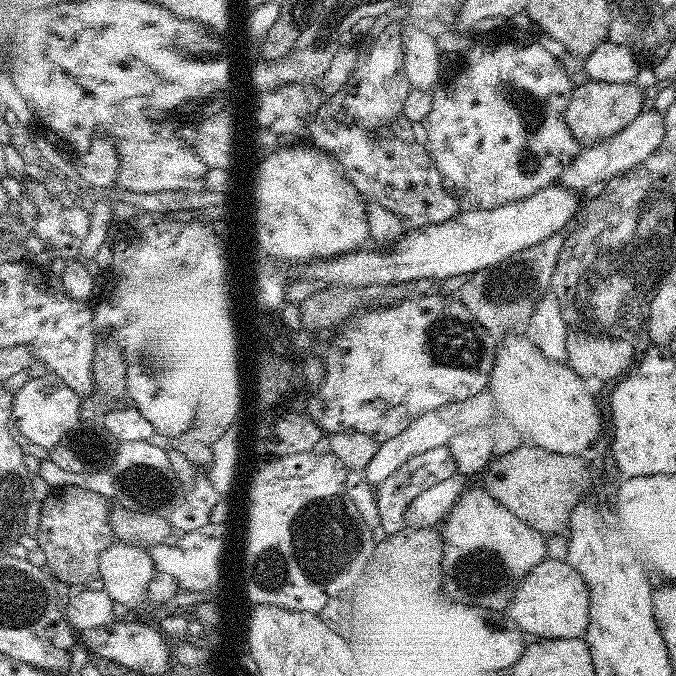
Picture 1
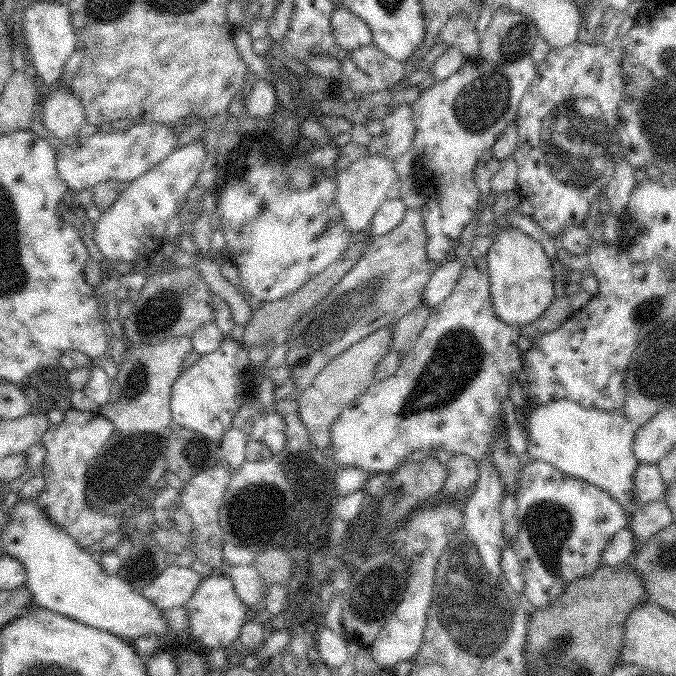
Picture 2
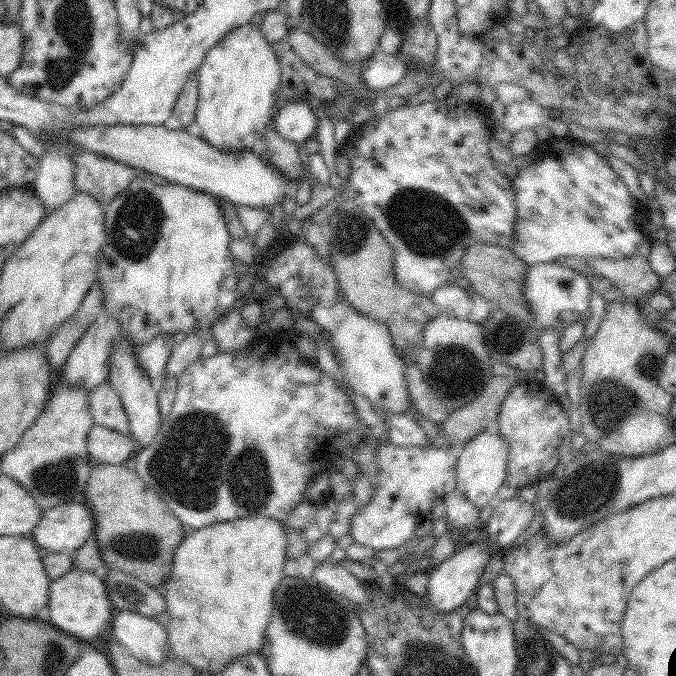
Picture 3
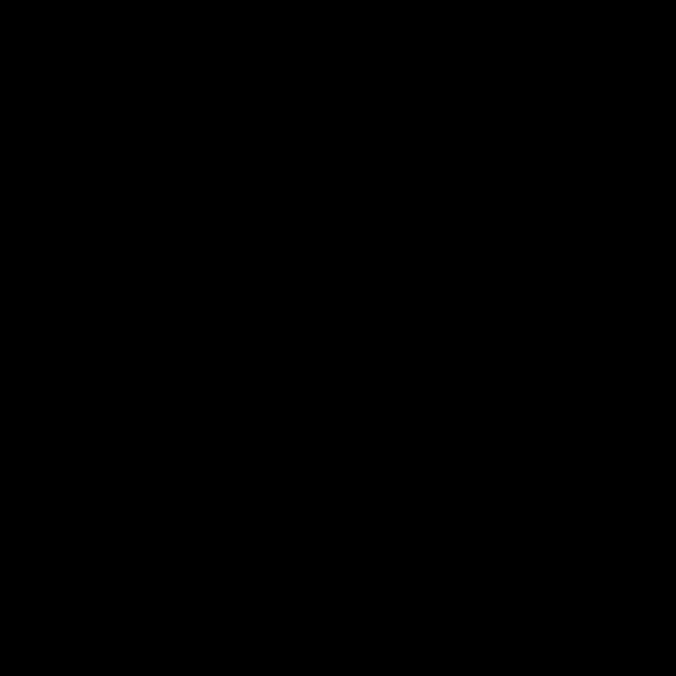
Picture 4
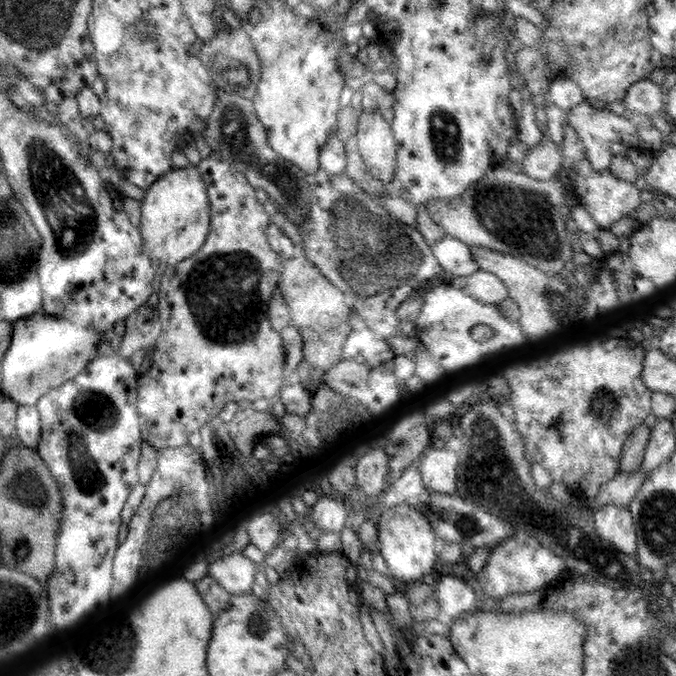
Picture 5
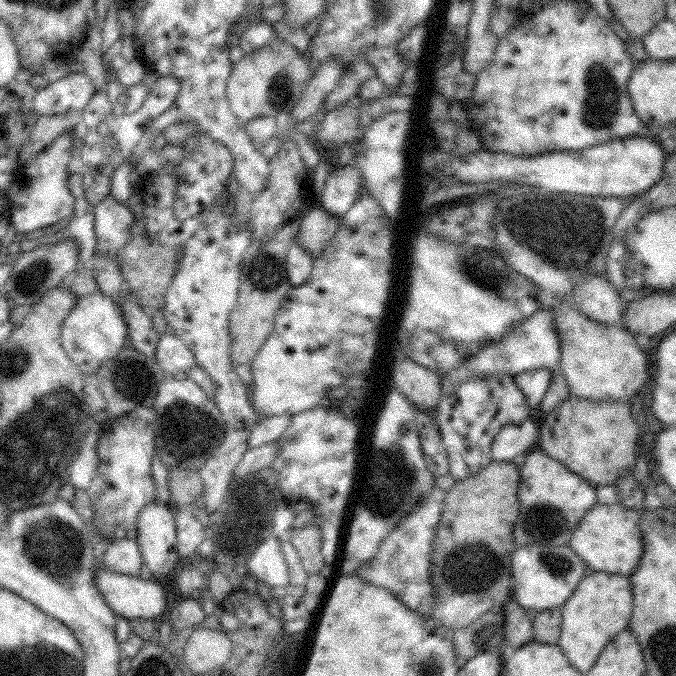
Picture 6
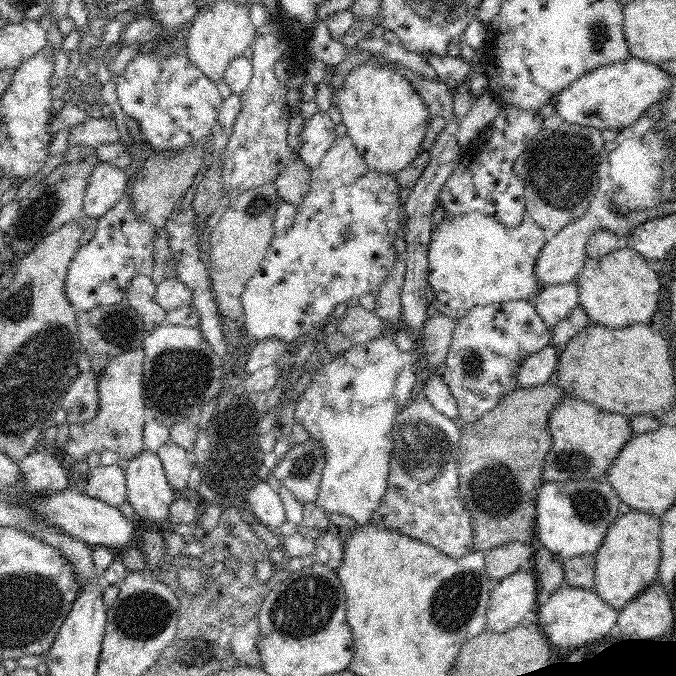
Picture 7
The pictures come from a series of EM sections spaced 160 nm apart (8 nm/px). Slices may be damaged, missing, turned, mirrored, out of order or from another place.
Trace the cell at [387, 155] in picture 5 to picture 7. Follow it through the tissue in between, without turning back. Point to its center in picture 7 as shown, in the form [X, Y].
[222, 31]

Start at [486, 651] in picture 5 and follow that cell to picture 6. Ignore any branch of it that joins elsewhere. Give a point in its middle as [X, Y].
[32, 666]

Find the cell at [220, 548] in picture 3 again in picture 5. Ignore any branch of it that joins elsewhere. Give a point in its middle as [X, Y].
[141, 645]

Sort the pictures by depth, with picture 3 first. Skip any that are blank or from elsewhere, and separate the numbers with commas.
3, 1, 6, 7, 2, 5

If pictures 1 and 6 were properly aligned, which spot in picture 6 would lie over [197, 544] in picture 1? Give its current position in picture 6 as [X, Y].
[212, 488]

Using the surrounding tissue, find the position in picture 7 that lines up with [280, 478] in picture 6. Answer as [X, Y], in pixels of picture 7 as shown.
[257, 413]

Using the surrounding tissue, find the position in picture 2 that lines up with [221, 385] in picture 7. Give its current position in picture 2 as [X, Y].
[290, 516]

